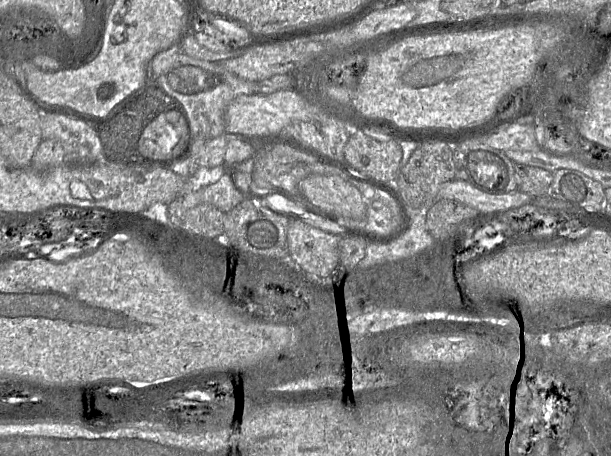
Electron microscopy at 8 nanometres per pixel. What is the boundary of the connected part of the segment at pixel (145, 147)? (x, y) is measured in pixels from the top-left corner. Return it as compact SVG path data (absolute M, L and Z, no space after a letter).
M161 88L145 91L116 119L97 129L107 161L164 162L182 155L192 136L181 104Z

